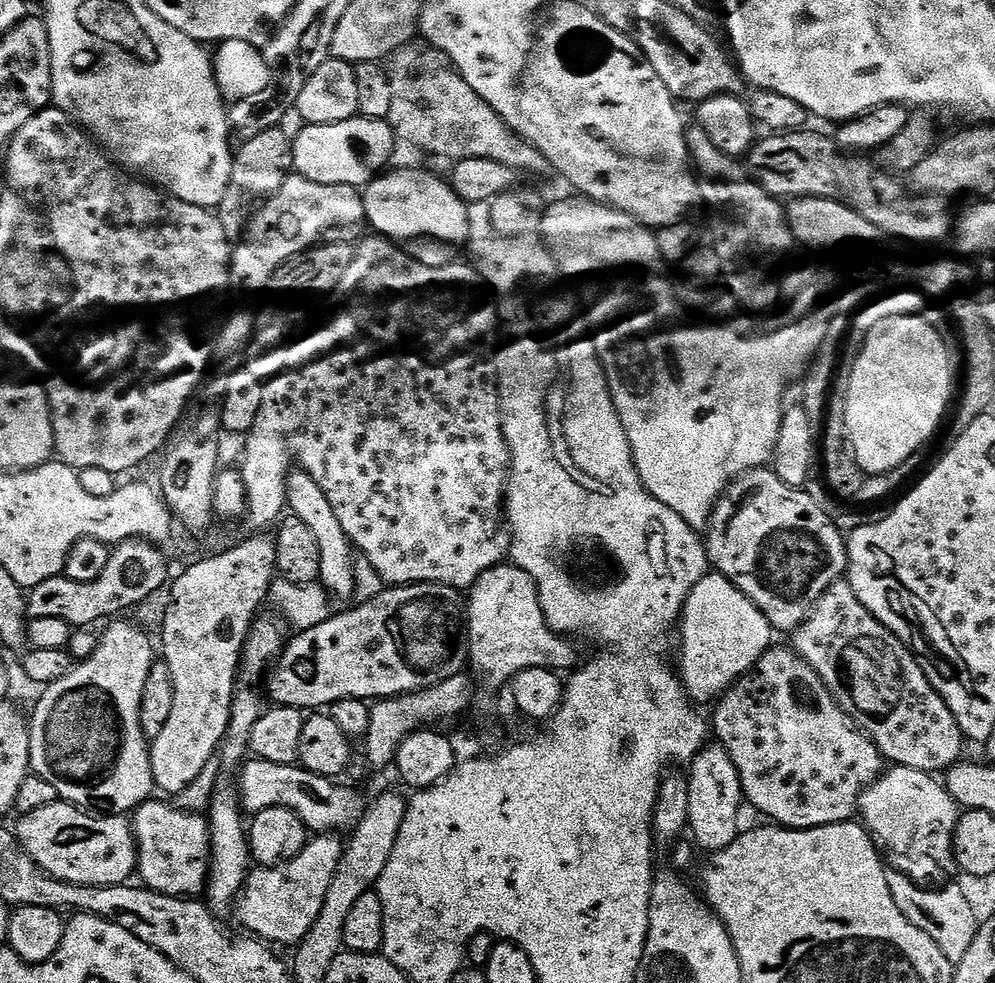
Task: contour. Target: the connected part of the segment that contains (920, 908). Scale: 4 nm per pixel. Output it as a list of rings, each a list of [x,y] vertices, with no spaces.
[[[889,871],[888,885],[890,894],[894,894],[894,902],[918,930],[930,934],[934,942],[938,942],[938,950],[950,958],[953,966],[960,964],[962,958],[966,958],[966,950],[974,942],[978,931],[978,919],[976,912],[972,909],[972,904],[968,901],[968,896],[959,888],[958,885],[952,884],[949,888],[944,888],[941,892],[931,892],[928,888],[919,888],[910,877],[904,872]]]

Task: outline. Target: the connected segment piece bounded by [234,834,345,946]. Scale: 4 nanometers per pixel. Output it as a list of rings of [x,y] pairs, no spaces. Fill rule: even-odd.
[[[320,834],[309,839],[304,849],[292,860],[284,864],[278,864],[275,868],[253,867],[247,874],[238,899],[234,904],[234,915],[240,919],[240,924],[253,937],[267,942],[269,945],[299,944],[306,934],[310,934],[310,926],[318,922],[318,914],[322,911],[322,902],[326,902],[326,890],[330,890],[330,882],[334,882],[334,870],[338,870],[338,862],[342,858],[345,845],[341,837],[336,834]]]

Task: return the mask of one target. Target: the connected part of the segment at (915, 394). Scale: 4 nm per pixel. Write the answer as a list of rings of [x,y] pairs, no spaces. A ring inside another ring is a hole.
[[[899,316],[894,318],[877,328],[862,346],[854,366],[847,373],[846,430],[848,431],[848,440],[851,442],[854,454],[858,458],[858,466],[862,466],[862,470],[868,476],[881,476],[887,472],[892,472],[898,466],[905,464],[906,461],[913,459],[917,455],[915,452],[939,430],[940,423],[944,420],[944,411],[947,410],[948,403],[952,400],[952,360],[948,357],[948,347],[949,345],[941,338],[939,331],[930,327],[924,321],[923,316]]]

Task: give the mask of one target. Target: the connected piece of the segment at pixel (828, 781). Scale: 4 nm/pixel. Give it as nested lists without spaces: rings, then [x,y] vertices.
[[[773,646],[760,661],[757,662],[755,669],[736,681],[723,696],[719,697],[715,705],[716,717],[711,717],[710,724],[714,729],[715,739],[730,754],[734,766],[738,770],[738,778],[742,782],[744,799],[750,805],[753,804],[764,816],[769,816],[769,821],[785,828],[817,828],[818,826],[830,826],[831,824],[847,824],[857,815],[860,799],[864,791],[871,786],[874,781],[885,771],[886,761],[884,755],[878,750],[878,746],[869,736],[857,728],[855,722],[847,716],[820,680],[818,674],[800,656],[796,655],[791,647],[779,648]]]

